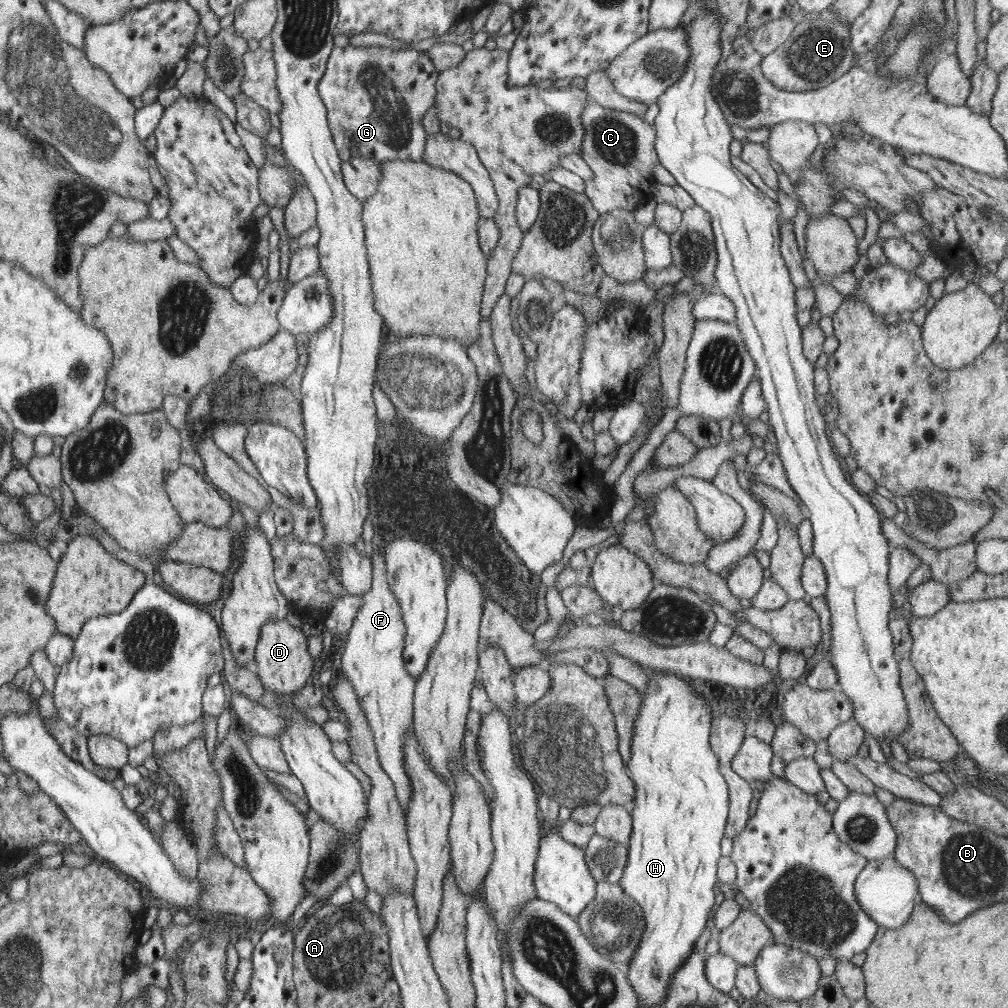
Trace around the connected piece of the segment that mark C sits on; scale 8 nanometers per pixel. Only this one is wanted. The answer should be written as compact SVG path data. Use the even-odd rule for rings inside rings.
M591 101L583 107L580 121L584 132L579 155L594 174L593 178L584 181L583 194L598 214L631 212L655 184L651 175L651 168L658 162L654 130L639 115L603 108Z

